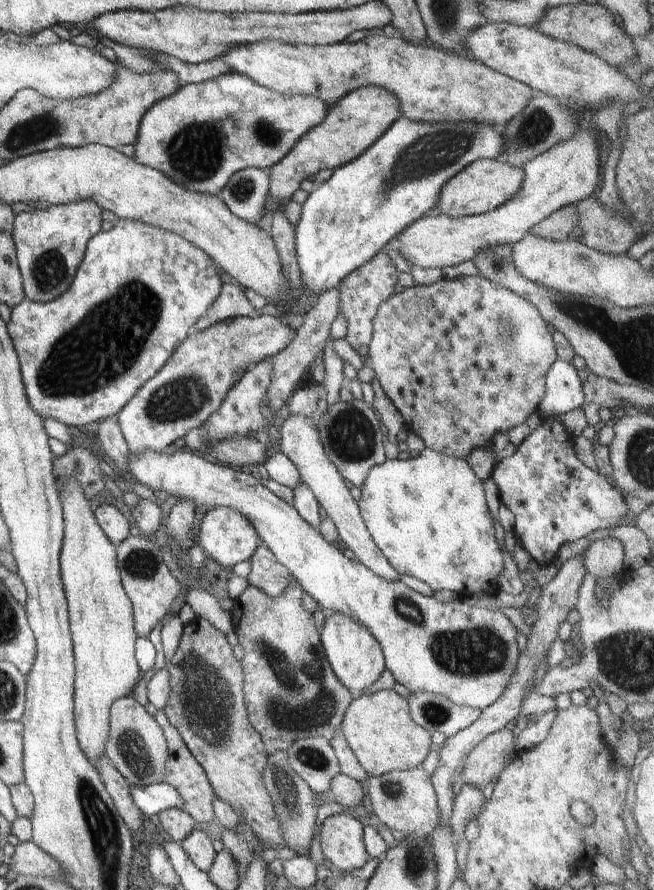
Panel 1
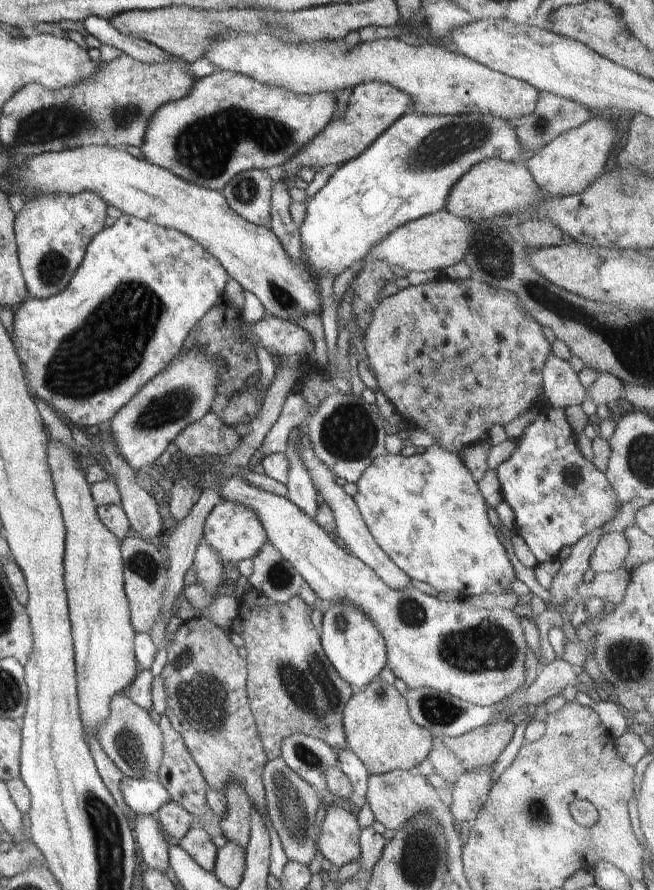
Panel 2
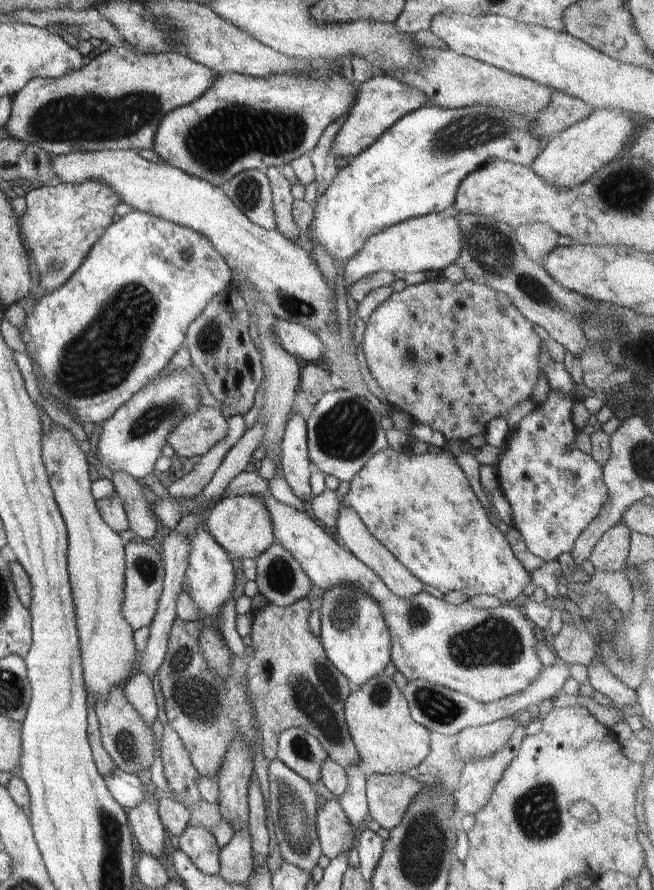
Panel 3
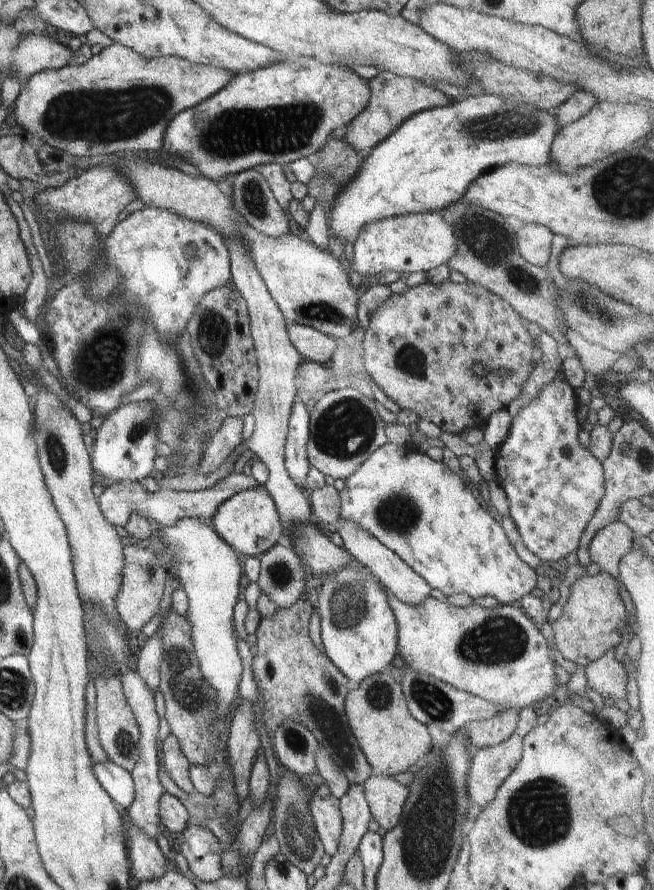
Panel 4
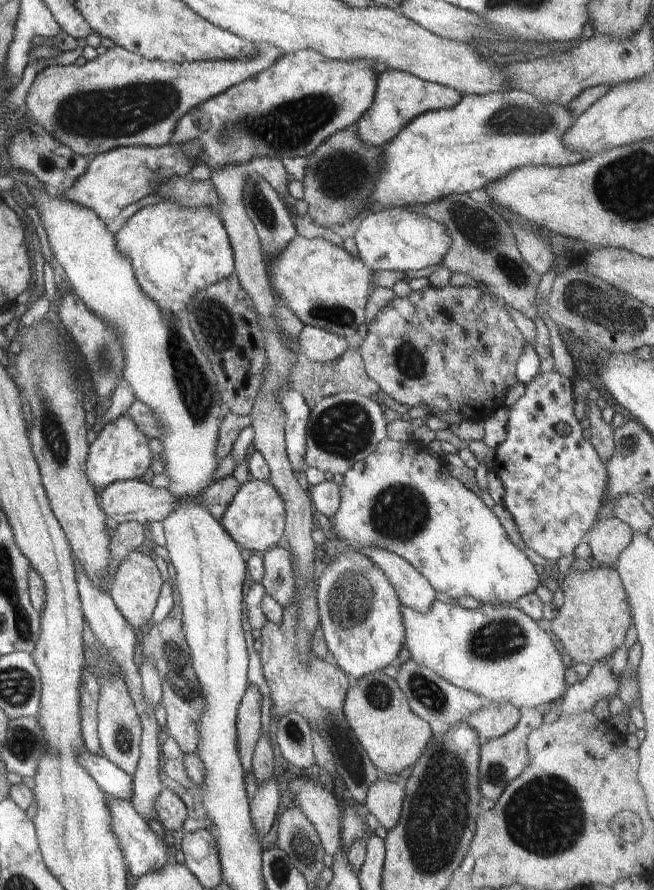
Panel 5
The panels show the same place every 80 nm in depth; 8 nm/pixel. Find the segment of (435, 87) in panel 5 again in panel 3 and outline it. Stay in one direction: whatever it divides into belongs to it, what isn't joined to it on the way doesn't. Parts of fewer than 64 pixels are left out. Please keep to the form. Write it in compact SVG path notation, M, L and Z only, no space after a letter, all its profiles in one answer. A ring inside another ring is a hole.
M376 73L369 80L358 84L357 88L355 101L348 117L336 134L330 148L330 154L336 159L348 159L360 155L403 116L425 106L427 99L422 92L402 84L388 74Z

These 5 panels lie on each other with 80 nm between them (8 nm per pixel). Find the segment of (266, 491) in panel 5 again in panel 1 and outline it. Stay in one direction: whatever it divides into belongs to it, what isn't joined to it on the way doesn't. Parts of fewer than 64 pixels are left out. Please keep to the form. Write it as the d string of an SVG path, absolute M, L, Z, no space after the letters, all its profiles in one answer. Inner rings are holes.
M230 507L207 509L204 512L202 522L199 524L196 542L209 558L228 569L238 562L251 560L254 551L258 546L263 545L254 528L247 522L247 518L239 515Z

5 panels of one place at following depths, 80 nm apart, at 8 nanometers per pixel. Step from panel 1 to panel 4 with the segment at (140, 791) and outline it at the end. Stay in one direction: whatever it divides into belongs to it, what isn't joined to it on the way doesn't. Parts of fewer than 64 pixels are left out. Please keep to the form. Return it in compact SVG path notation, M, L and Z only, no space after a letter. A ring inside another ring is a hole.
M112 761L94 763L93 771L112 800L124 809L130 808L135 799L135 784L132 775Z

